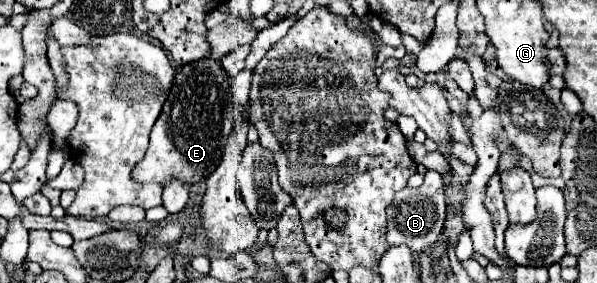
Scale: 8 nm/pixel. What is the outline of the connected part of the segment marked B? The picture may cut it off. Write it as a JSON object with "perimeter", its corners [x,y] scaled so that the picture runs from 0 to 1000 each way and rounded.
{"perimeter":[[[717,597],[710,618],[710,647],[700,668],[683,668],[680,682],[667,682],[667,731],[663,710],[657,710],[647,753],[650,753],[650,823],[647,823],[650,866],[680,866],[693,894],[704,894],[714,873],[727,866],[737,837],[747,774],[740,618],[734,604]]]}

